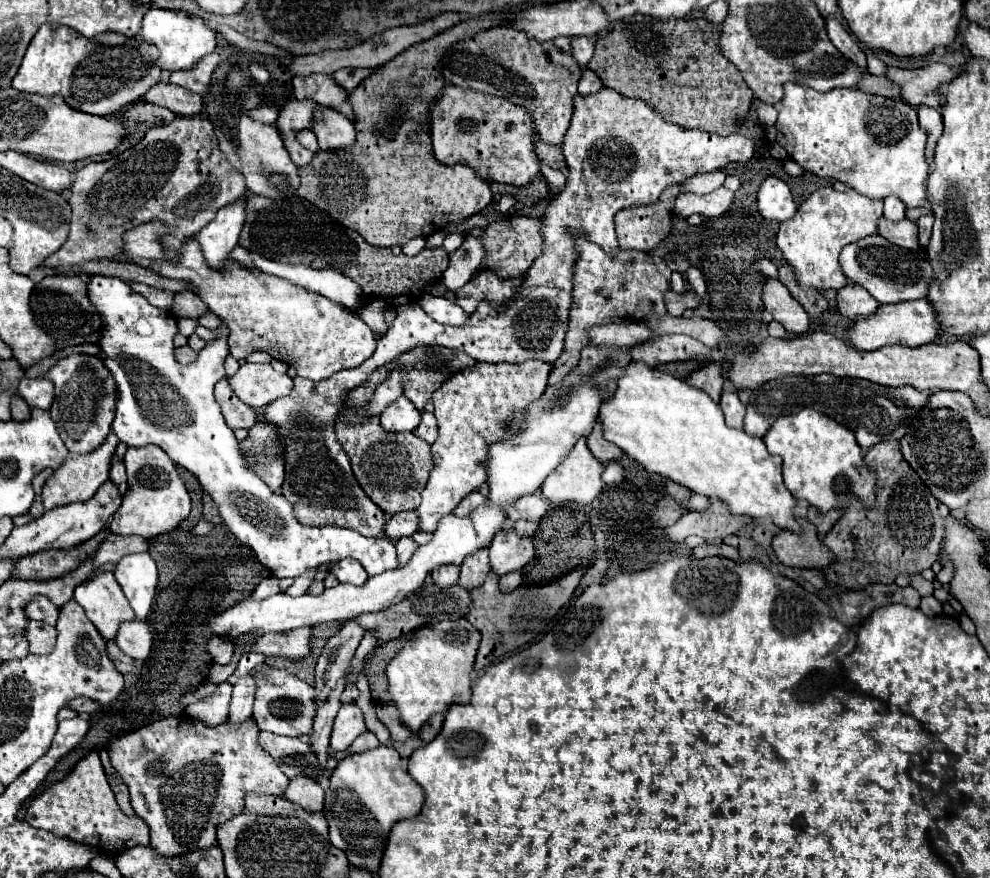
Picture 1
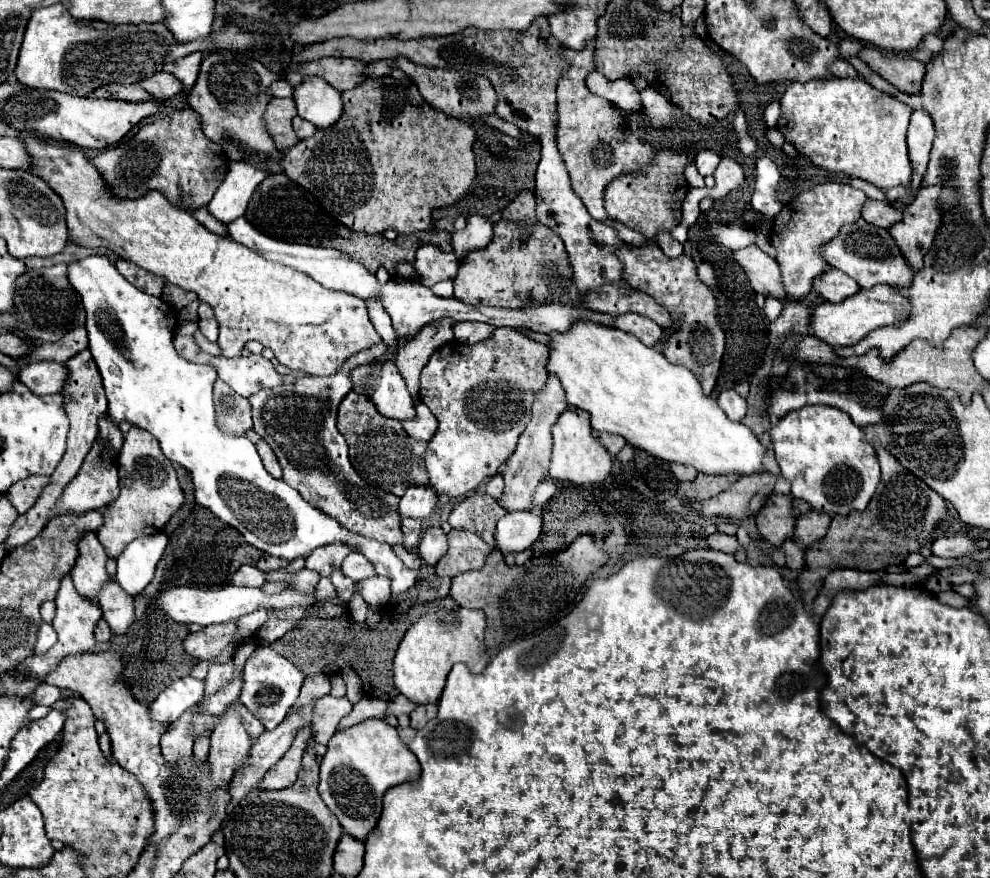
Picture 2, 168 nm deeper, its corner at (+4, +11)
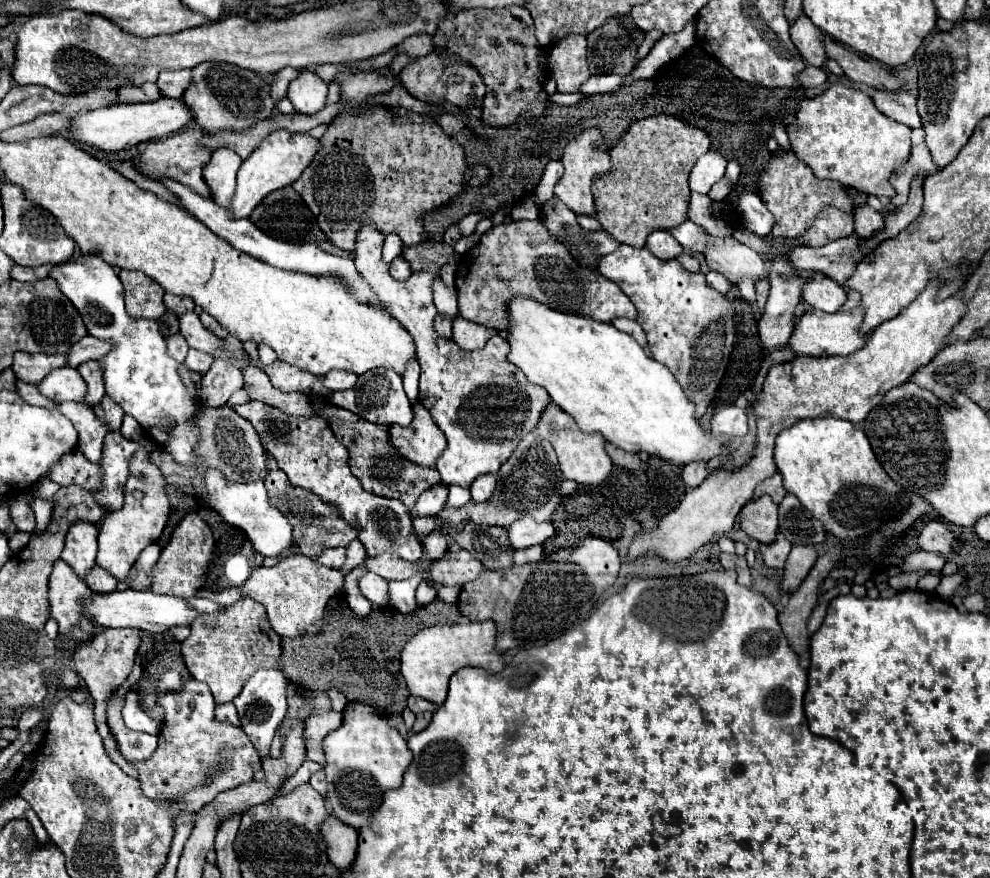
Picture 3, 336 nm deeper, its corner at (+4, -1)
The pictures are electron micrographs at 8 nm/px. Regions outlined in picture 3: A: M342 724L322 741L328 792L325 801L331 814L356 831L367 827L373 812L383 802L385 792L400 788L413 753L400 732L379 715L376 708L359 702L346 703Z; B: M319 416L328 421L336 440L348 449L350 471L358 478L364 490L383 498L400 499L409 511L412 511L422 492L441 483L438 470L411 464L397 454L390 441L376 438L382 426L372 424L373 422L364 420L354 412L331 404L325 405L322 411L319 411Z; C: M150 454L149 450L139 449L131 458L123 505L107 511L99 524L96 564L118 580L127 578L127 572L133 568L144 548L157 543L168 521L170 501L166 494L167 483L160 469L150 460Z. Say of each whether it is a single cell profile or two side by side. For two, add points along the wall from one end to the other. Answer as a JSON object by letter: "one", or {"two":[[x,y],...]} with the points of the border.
{"A":"one","B":"one","C":"one"}

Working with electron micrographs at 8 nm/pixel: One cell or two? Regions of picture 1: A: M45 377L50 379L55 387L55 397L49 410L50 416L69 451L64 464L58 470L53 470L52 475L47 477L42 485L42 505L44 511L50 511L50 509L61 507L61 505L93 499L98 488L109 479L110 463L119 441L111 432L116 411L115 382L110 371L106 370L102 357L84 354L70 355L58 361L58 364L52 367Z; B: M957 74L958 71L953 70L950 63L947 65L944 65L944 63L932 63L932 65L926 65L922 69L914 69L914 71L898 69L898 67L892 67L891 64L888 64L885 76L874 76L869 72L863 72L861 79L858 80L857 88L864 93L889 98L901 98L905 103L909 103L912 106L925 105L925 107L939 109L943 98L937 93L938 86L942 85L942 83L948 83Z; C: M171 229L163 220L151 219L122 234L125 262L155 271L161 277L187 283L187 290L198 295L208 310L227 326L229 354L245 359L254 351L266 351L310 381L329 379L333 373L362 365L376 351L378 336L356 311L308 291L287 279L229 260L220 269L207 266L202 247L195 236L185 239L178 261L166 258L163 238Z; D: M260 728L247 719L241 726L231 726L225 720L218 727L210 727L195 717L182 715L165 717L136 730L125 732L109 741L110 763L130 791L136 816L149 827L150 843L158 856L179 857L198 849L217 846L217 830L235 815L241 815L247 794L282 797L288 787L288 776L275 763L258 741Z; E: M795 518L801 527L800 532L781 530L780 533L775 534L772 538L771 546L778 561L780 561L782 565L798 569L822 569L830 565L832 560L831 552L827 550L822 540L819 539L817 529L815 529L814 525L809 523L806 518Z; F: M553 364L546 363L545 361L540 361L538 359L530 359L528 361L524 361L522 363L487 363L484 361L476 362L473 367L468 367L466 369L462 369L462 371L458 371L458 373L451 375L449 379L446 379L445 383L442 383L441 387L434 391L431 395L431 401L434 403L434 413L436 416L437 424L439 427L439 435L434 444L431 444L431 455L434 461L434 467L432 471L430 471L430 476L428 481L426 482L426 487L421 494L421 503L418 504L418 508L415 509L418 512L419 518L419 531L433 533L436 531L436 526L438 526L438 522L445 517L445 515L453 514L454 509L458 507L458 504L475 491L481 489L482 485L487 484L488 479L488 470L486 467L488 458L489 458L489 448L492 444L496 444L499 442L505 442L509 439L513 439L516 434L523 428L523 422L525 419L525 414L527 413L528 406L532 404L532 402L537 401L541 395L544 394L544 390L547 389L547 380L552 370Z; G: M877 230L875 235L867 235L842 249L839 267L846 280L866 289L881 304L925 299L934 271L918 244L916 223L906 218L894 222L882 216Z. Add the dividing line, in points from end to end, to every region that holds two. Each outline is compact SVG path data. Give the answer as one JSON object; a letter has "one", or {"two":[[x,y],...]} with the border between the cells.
{"A":{"two":[[110,431],[105,441],[88,453],[77,454],[69,452]]},"B":{"two":[[885,75],[899,89],[900,97]]},"C":"one","D":"one","E":"one","F":"one","G":{"two":[[878,233],[899,246],[921,253]]}}

